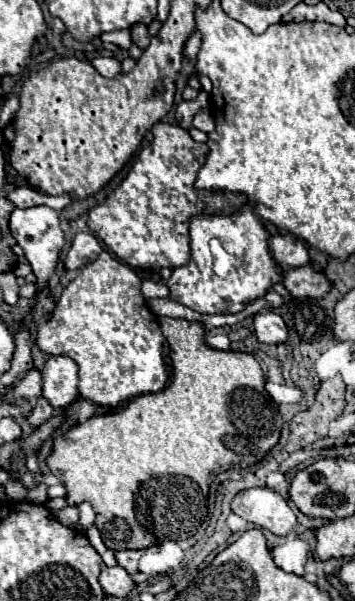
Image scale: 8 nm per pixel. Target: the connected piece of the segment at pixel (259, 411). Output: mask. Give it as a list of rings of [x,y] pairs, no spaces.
[[[162,317],[160,319],[160,327],[162,327],[164,337],[170,343],[170,359],[172,359],[172,379],[166,385],[166,389],[162,389],[158,393],[138,395],[124,409],[120,409],[116,413],[96,415],[96,417],[90,417],[86,423],[72,427],[66,435],[60,435],[60,437],[54,439],[52,455],[46,461],[48,467],[50,467],[50,471],[66,485],[66,489],[68,489],[68,505],[80,505],[82,501],[88,501],[94,507],[94,511],[96,511],[96,527],[102,533],[102,541],[104,541],[106,547],[110,547],[114,551],[122,551],[122,549],[146,549],[150,545],[156,545],[158,541],[160,543],[162,541],[168,541],[168,539],[170,541],[182,541],[182,539],[192,537],[198,531],[198,527],[202,525],[202,521],[206,519],[206,513],[208,513],[208,509],[206,509],[206,497],[208,497],[208,487],[210,487],[212,479],[218,473],[222,473],[222,471],[258,463],[260,459],[264,459],[264,455],[280,439],[282,417],[278,413],[276,403],[270,399],[270,395],[264,389],[266,377],[264,377],[264,371],[262,371],[260,363],[254,359],[254,355],[250,355],[250,353],[234,353],[234,351],[218,351],[218,349],[208,347],[208,343],[206,343],[206,331],[204,331],[202,323],[198,323],[198,321]]]

